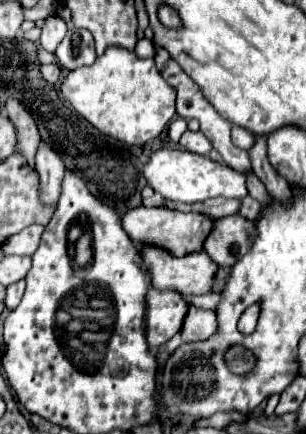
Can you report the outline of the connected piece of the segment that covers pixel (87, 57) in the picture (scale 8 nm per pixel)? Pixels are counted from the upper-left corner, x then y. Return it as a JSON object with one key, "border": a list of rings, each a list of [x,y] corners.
{"border":[[[75,28],[69,30],[57,48],[55,56],[59,58],[61,68],[65,70],[75,70],[81,66],[89,66],[95,62],[95,46],[93,46],[93,36],[85,28]]]}

